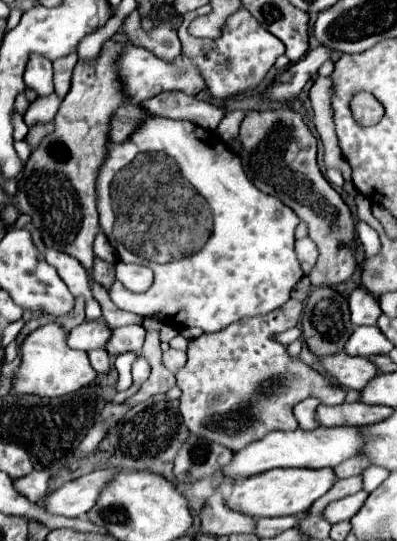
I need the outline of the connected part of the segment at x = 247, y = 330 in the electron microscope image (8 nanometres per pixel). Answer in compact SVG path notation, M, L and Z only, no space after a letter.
M288 299L284 307L268 315L236 321L226 329L204 333L188 343L188 361L176 371L176 385L182 391L180 413L190 433L236 453L270 431L298 429L292 409L308 397L316 397L324 405L344 403L346 389L306 367L302 359L290 357L286 347L276 341L278 333L298 325L300 315L302 303Z

